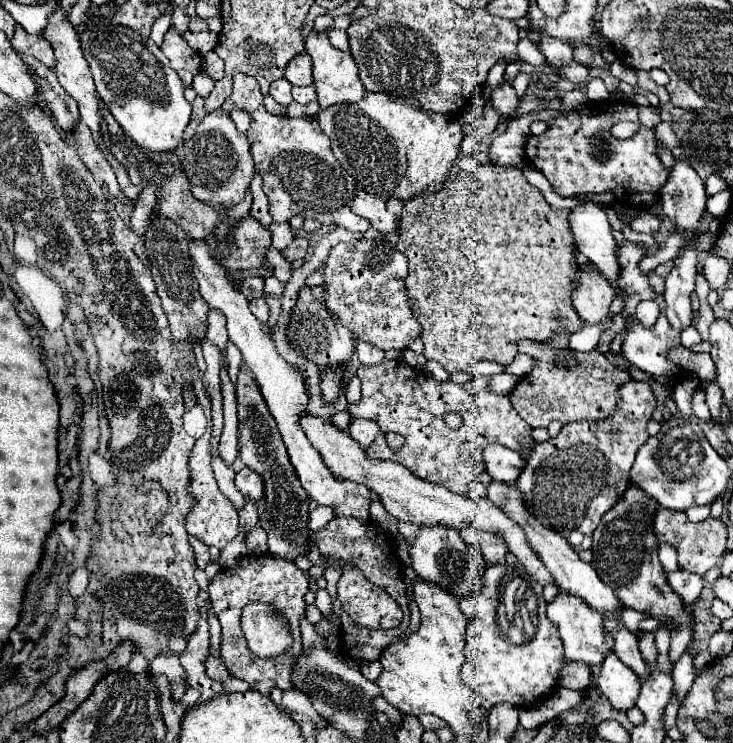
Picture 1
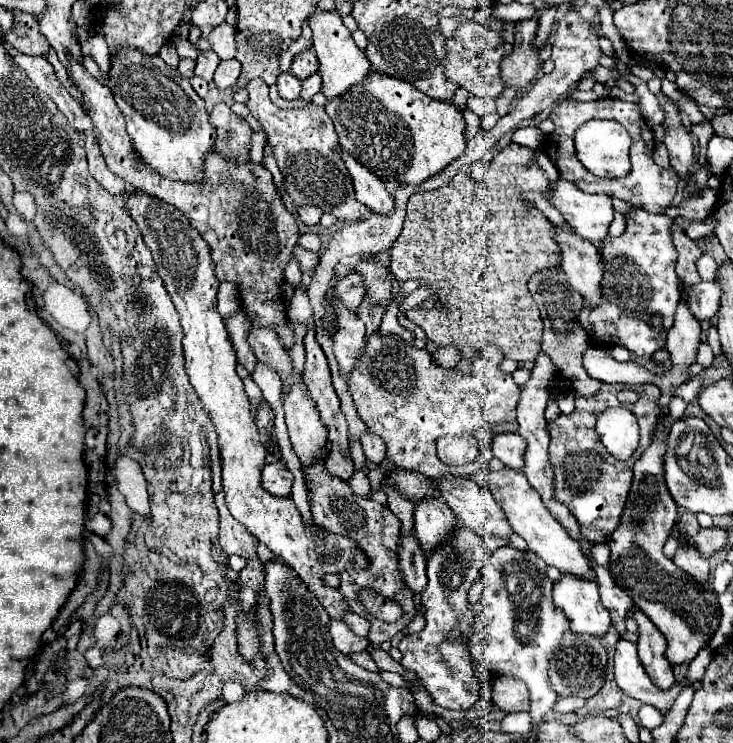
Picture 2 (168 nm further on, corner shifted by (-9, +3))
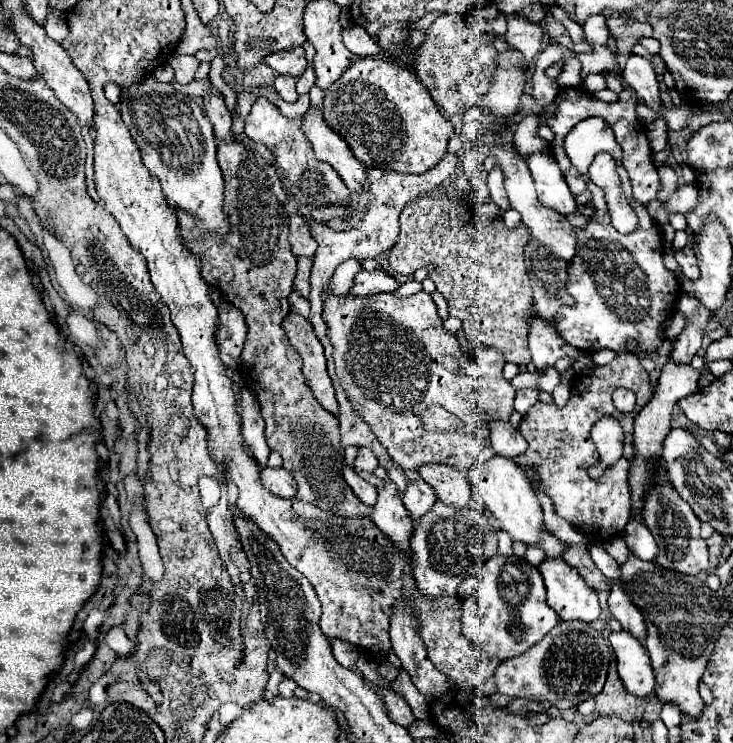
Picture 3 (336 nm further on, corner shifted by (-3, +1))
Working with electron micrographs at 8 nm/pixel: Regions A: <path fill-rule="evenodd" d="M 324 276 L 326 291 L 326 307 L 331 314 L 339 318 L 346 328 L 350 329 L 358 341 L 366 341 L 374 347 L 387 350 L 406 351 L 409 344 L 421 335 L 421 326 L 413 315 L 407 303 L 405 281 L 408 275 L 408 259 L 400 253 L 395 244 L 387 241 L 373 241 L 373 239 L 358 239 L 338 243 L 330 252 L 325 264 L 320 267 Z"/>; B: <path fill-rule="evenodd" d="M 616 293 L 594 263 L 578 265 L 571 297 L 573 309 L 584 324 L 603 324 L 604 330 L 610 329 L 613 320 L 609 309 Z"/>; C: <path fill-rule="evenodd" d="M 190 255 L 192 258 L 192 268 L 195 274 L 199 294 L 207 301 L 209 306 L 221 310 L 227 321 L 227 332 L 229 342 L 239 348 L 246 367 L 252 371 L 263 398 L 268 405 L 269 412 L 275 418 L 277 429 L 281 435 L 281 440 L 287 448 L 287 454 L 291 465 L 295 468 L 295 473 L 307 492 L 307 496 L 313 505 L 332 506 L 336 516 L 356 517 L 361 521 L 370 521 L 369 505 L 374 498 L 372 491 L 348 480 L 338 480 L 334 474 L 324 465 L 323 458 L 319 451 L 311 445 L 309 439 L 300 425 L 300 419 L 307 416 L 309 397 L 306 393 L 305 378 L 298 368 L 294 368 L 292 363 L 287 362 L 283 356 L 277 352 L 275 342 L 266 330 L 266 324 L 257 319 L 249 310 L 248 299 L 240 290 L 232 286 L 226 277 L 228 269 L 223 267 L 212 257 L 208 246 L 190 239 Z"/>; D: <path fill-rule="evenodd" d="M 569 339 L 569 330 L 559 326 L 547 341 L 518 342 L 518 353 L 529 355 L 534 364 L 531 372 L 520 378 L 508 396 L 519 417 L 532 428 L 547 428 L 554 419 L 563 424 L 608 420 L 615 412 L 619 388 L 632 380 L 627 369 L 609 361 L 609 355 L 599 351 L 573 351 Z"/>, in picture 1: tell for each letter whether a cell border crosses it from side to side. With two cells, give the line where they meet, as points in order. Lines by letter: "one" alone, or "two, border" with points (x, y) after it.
A: one
B: one
C: one
D: one

